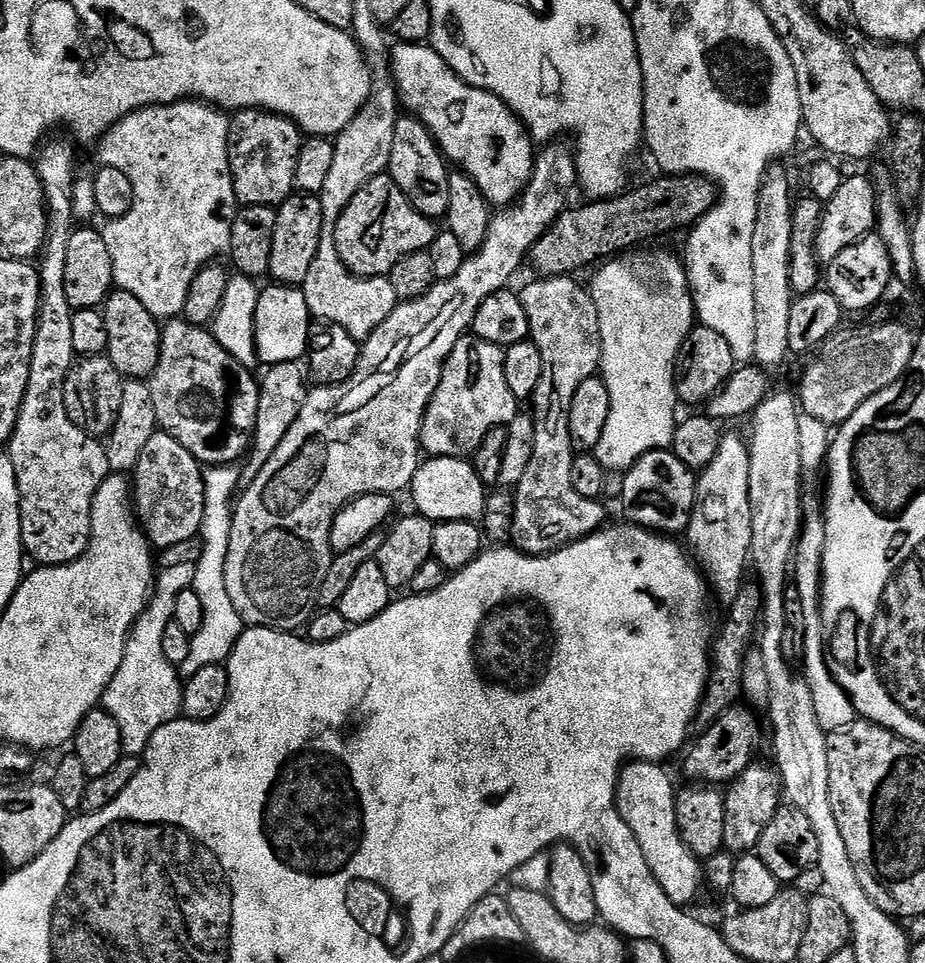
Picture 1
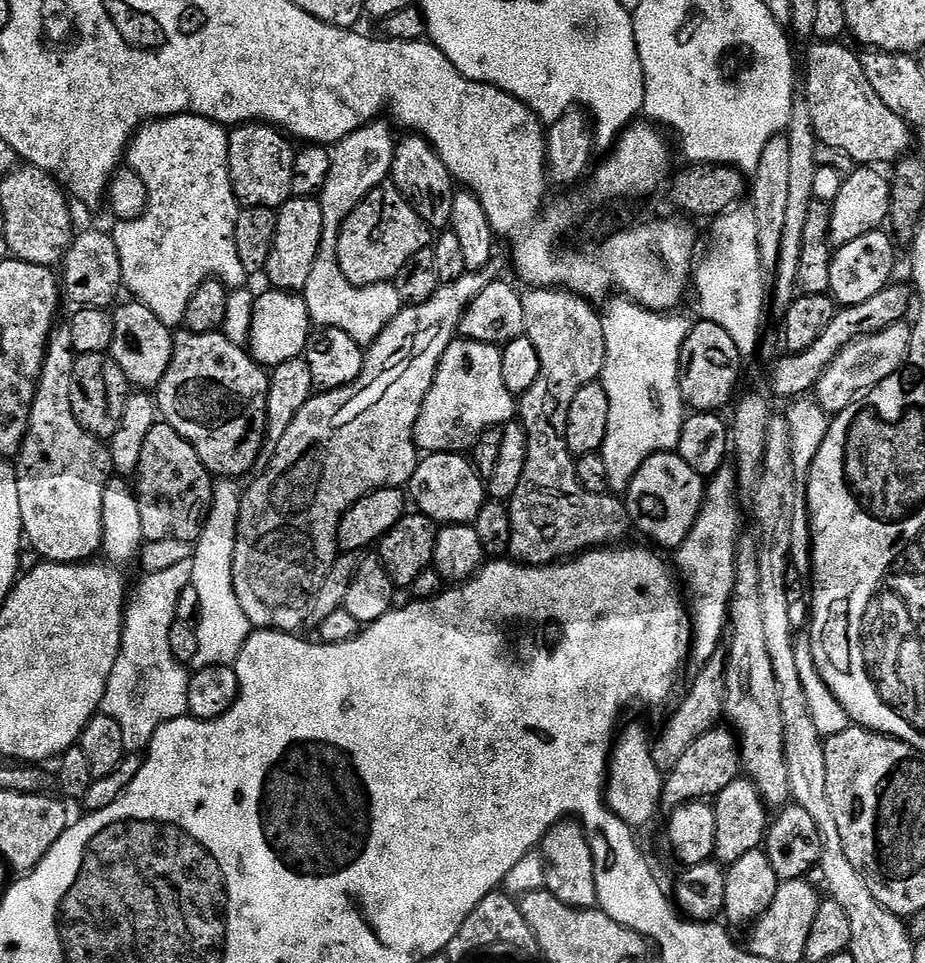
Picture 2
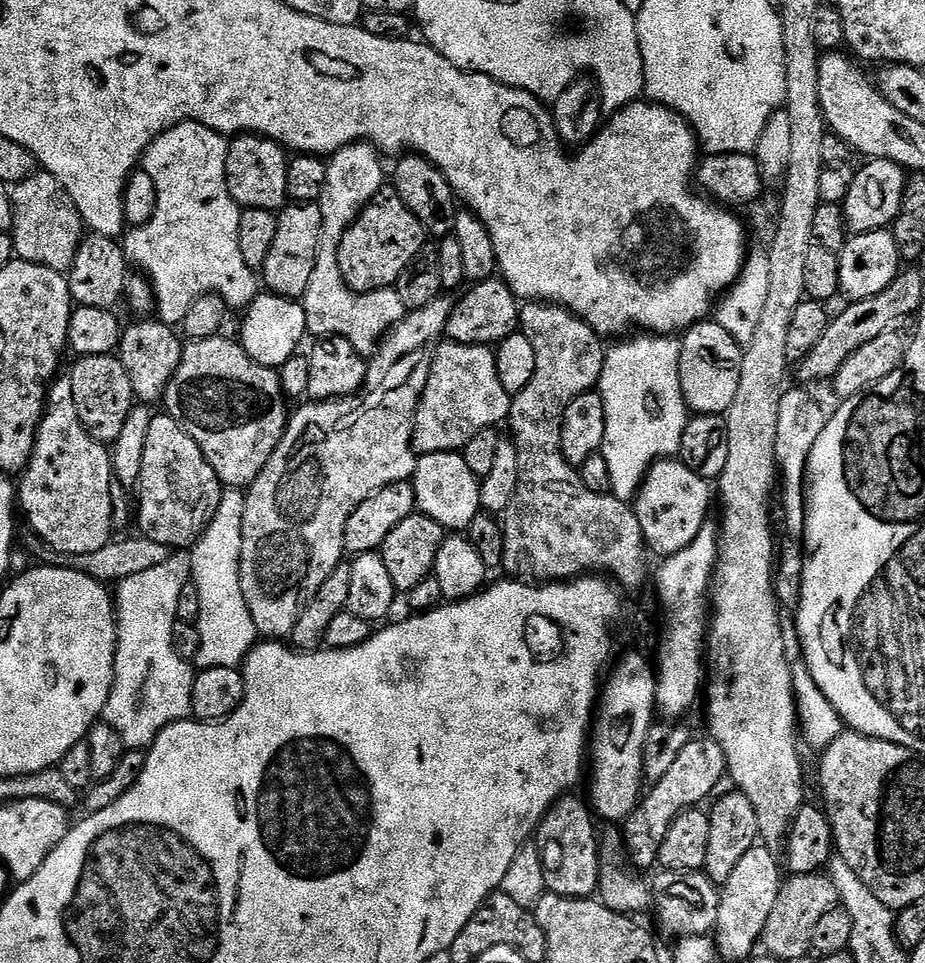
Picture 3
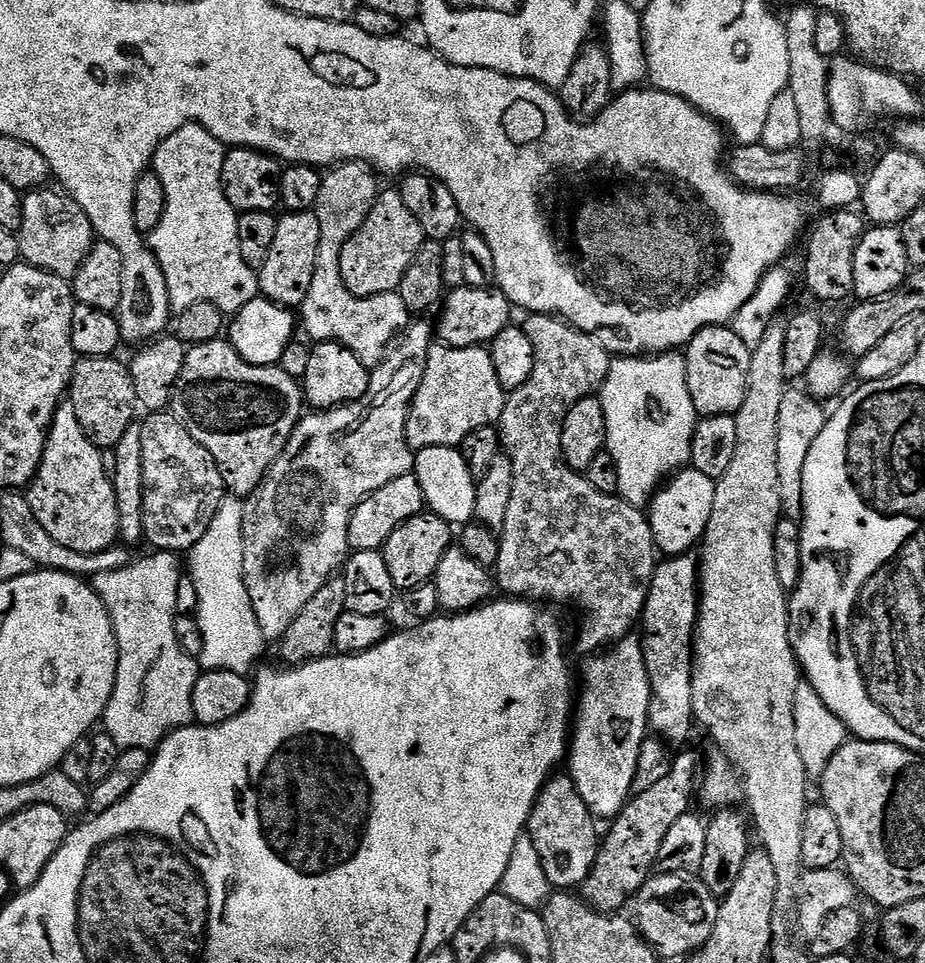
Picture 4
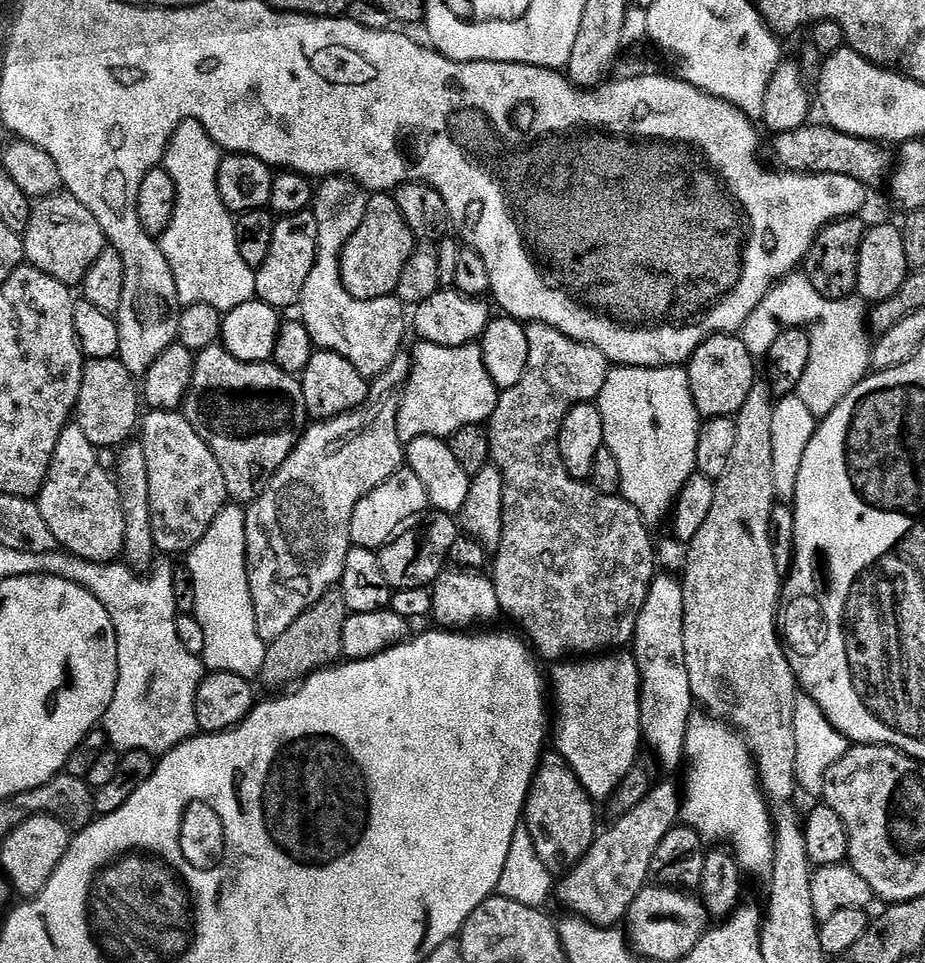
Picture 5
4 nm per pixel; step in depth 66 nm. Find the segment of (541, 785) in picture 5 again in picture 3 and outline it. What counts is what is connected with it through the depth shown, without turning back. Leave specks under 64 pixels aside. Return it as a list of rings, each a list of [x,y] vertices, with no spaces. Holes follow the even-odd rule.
[[[576,794],[561,796],[540,819],[540,826],[534,833],[534,843],[542,857],[548,891],[579,900],[591,897],[600,887],[597,821],[594,819],[593,809],[585,801],[584,804]]]

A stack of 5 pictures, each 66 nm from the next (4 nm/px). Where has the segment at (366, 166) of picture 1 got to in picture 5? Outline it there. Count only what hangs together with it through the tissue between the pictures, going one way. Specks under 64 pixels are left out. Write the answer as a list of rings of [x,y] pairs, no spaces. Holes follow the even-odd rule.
[[[329,176],[319,181],[314,211],[320,248],[316,251],[314,270],[302,290],[298,312],[301,312],[302,322],[308,327],[317,349],[342,354],[342,358],[354,362],[363,376],[375,378],[401,355],[404,335],[410,332],[410,320],[408,316],[404,317],[406,306],[395,295],[359,300],[346,290],[340,276],[340,257],[354,230],[362,226],[362,218],[366,218],[368,213],[369,199],[369,193],[350,176]]]

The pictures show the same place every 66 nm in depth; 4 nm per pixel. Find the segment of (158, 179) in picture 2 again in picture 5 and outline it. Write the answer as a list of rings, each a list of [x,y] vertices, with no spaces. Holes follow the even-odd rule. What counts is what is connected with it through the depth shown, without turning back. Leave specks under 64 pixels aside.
[[[190,119],[182,126],[178,126],[162,161],[162,166],[168,171],[170,178],[174,178],[176,209],[170,226],[159,237],[158,243],[176,271],[176,285],[181,305],[205,304],[214,306],[223,314],[257,299],[257,295],[256,269],[246,262],[246,258],[242,258],[240,239],[236,233],[236,220],[233,213],[229,212],[228,207],[222,202],[222,194],[218,188],[221,159],[222,149],[212,141],[203,123]]]

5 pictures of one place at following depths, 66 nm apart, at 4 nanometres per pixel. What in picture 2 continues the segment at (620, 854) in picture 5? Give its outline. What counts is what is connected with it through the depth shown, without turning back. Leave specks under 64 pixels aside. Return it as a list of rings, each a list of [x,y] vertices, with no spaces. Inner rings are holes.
[[[717,726],[702,734],[698,742],[693,742],[686,749],[686,754],[682,754],[678,766],[666,773],[660,803],[665,809],[671,810],[692,800],[707,801],[715,798],[741,776],[740,741],[737,733],[731,727]]]

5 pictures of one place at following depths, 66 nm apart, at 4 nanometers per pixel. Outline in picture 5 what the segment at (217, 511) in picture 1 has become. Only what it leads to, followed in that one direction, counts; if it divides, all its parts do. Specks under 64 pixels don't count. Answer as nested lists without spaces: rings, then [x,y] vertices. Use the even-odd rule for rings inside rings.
[[[235,502],[225,504],[223,510],[210,522],[210,530],[187,553],[186,569],[192,576],[194,594],[194,614],[206,633],[206,650],[202,657],[202,663],[209,673],[226,671],[227,674],[240,675],[251,681],[259,677],[262,670],[262,662],[266,662],[266,650],[268,644],[258,634],[258,622],[254,614],[254,602],[250,594],[250,582],[248,581],[248,543],[246,542],[246,511]]]

